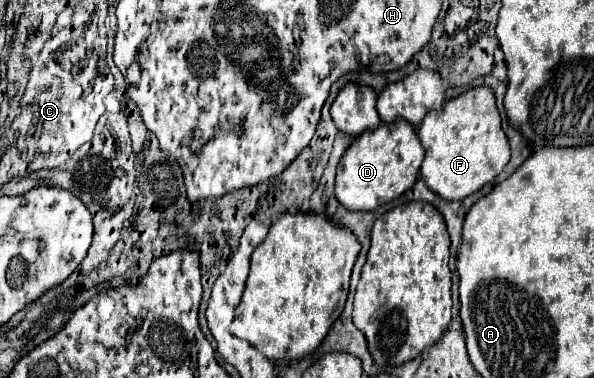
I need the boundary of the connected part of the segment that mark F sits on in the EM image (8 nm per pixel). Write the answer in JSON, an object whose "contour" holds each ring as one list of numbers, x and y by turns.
{"contour":[[472,88,444,104,440,112,428,112,418,138,426,150,420,174,428,188,444,200,460,200,492,182,508,164,510,148,490,88]]}

